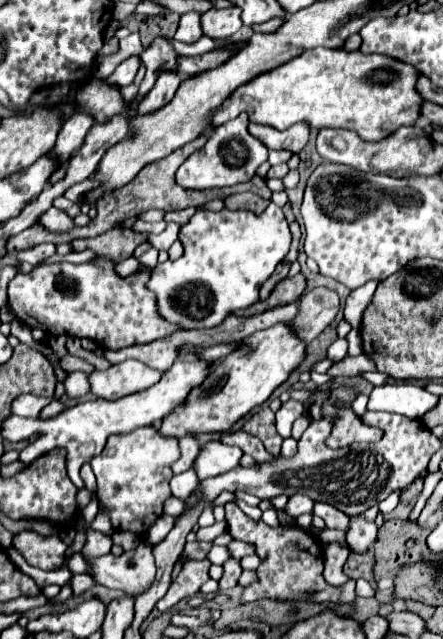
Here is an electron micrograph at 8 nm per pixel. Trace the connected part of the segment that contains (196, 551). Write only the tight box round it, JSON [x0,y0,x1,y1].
[183,541,213,561]

